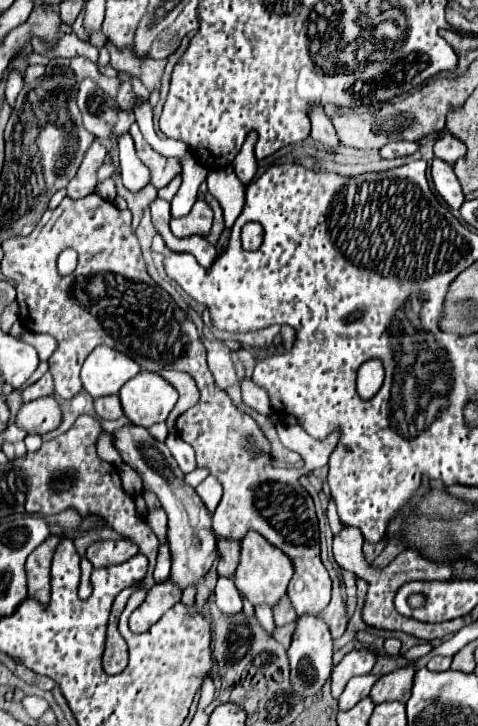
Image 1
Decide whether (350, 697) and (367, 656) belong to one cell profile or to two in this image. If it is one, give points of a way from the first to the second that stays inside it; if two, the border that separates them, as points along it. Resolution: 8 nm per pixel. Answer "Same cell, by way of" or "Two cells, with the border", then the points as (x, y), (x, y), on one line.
Two cells, with the border (338, 699), (343, 694), (343, 691), (345, 690), (347, 683), (353, 677), (368, 675), (369, 673), (371, 673)

